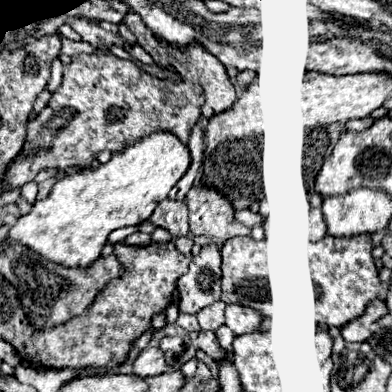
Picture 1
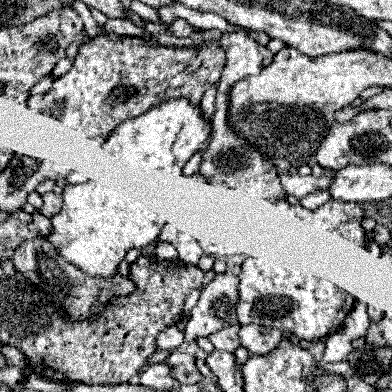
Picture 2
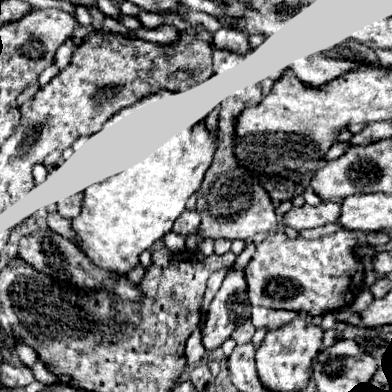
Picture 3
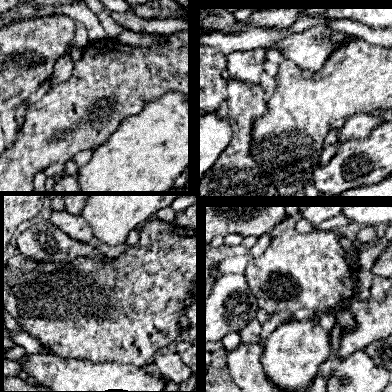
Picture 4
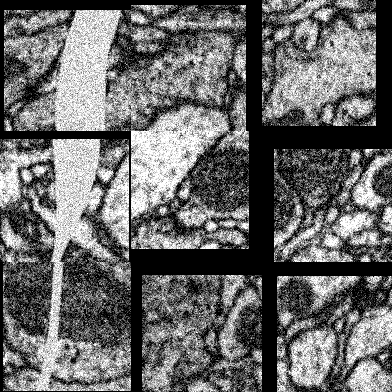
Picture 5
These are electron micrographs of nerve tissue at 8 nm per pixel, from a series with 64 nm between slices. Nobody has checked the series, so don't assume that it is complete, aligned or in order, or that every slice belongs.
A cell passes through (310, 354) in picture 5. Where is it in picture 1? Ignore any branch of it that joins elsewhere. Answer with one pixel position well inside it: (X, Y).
(265, 359)

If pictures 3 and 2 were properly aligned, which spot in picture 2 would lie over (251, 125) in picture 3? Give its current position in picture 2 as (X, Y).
(256, 92)

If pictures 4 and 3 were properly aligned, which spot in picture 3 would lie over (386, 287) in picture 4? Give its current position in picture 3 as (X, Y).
(384, 284)

